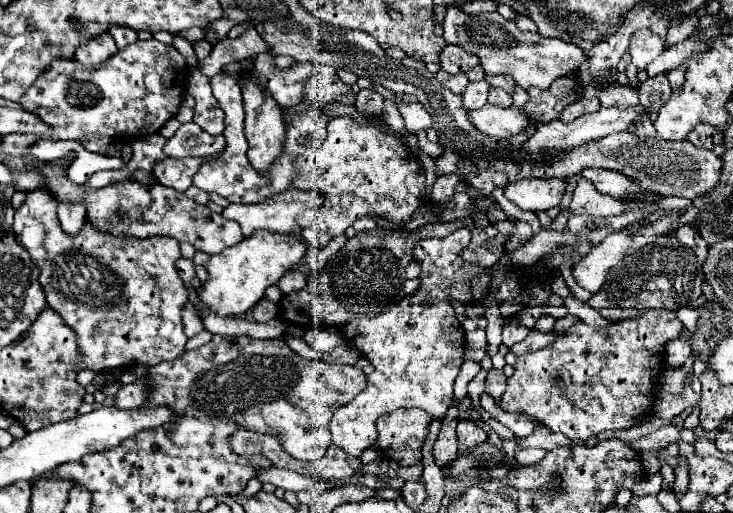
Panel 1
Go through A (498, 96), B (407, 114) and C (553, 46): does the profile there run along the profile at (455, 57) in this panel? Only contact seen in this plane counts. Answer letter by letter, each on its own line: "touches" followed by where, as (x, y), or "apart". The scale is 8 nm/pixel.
A: apart
B: apart
C: touches (466, 50)

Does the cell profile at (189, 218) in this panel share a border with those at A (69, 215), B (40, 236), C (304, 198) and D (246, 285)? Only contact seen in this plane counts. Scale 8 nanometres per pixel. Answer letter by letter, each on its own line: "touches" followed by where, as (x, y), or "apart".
A: touches (77, 200)
B: touches (130, 236)
C: touches (236, 221)
D: touches (227, 247)

